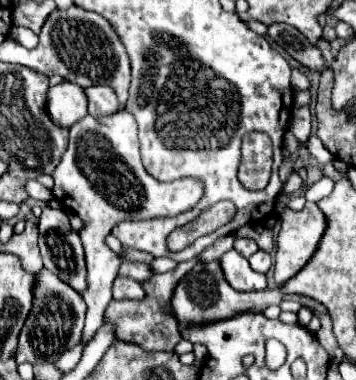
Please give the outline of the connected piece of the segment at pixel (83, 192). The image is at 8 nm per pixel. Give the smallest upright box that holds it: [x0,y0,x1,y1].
[53,110,205,344]

